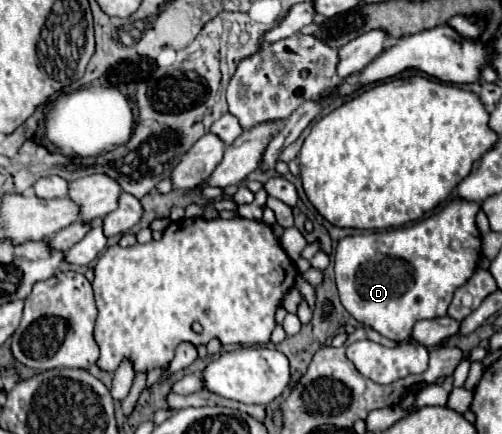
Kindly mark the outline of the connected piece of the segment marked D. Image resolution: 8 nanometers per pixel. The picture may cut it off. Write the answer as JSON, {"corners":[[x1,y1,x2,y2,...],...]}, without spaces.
{"corners":[[452,199,442,211,430,215,408,227,398,227,384,233,362,233,344,237,334,255,334,273,336,285,340,291,340,301,344,309,362,325,372,327,380,335,392,341,408,341,412,335,412,327,420,319,436,319,444,317,446,309,452,301,452,295,458,287,462,287,474,273,476,263,482,253,480,231,476,227,476,213,480,205,474,201]]}

